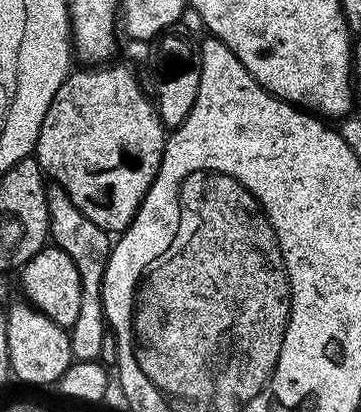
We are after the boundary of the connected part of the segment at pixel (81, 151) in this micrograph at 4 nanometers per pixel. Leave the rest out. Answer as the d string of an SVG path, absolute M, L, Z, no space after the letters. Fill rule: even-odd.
M102 63L70 72L59 91L55 91L55 99L51 99L47 115L43 115L43 127L39 127L35 150L37 162L46 178L52 184L63 187L63 191L71 195L71 203L75 203L75 207L79 207L91 223L110 235L124 233L133 221L159 171L167 140L167 130L161 124L156 104L146 86L145 89L141 86L135 70L117 64Z

